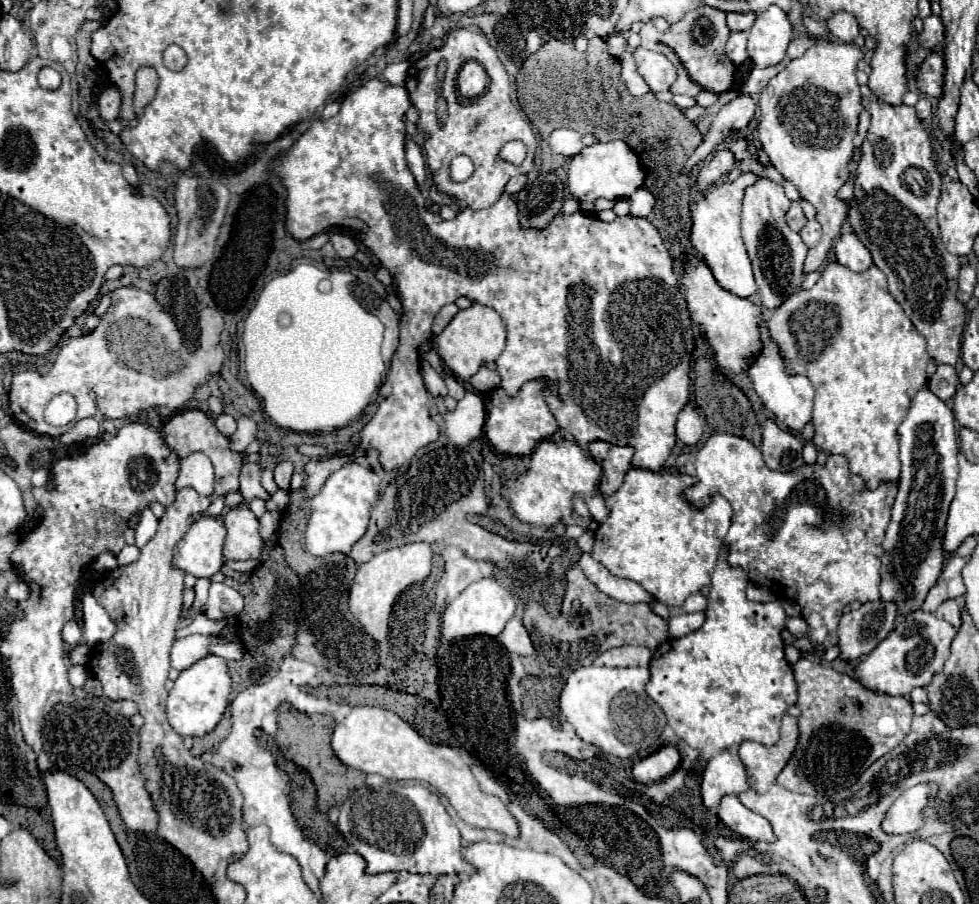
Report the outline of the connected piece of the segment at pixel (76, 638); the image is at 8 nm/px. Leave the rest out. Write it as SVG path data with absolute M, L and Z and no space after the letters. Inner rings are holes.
M67 622L62 630L62 638L67 644L79 644L81 642L81 628L77 622Z

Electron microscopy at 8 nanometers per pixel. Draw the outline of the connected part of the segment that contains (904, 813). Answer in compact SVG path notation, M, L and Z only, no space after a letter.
M921 784L905 790L887 810L881 830L887 834L911 834L923 826L923 810L937 794L937 784Z

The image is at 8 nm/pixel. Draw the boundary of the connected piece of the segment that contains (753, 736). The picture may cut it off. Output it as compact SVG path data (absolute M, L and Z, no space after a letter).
M723 544L713 572L705 624L683 638L669 638L655 650L651 658L651 678L645 686L647 694L665 712L673 732L697 750L705 746L725 750L745 740L773 746L781 738L781 718L785 710L797 702L797 682L793 678L793 668L785 660L785 642L781 638L787 614L777 600L769 604L747 600L747 572L729 566L725 556L729 556L729 548Z

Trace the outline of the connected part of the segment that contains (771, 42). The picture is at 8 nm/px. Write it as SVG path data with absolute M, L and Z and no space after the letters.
M779 6L761 12L749 30L747 52L757 68L775 66L785 58L793 36L793 26Z

